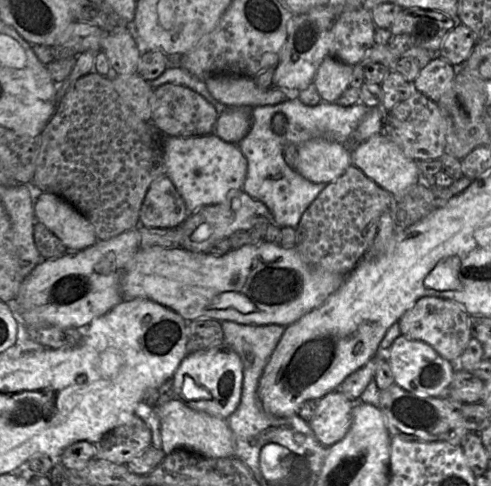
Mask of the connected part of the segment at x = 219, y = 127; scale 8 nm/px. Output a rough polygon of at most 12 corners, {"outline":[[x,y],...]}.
{"outline":[[227,107],[212,134],[237,145],[250,130],[250,107]]}

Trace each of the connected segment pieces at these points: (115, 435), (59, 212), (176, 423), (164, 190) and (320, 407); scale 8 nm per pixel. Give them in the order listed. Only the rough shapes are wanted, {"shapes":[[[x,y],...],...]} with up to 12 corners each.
{"shapes":[[[137,415],[94,445],[96,457],[126,465],[152,443]],[[38,194],[34,216],[68,251],[98,240],[91,223],[57,195]],[[178,399],[160,413],[162,450],[235,457],[227,419]],[[164,174],[147,190],[139,211],[146,228],[174,228],[188,215]],[[339,390],[307,423],[323,446],[346,435],[354,404]]]}

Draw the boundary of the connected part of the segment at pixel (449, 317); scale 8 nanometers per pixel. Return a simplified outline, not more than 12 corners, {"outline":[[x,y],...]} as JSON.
{"outline":[[423,296],[397,323],[456,363],[472,338],[470,315]]}

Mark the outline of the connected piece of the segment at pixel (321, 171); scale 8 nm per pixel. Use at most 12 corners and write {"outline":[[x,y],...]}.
{"outline":[[344,144],[297,146],[296,172],[330,183],[352,164]]}

